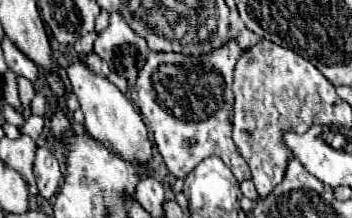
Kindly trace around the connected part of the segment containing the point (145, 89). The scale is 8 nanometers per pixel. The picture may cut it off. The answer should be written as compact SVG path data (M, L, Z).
M229 40L221 48L205 56L183 54L159 54L151 52L145 66L139 72L135 86L131 88L131 100L141 108L147 126L153 130L155 144L175 178L185 178L201 160L209 156L221 158L229 164L239 182L251 178L249 166L237 152L231 138L233 118L233 68L241 56L241 48L235 40Z

